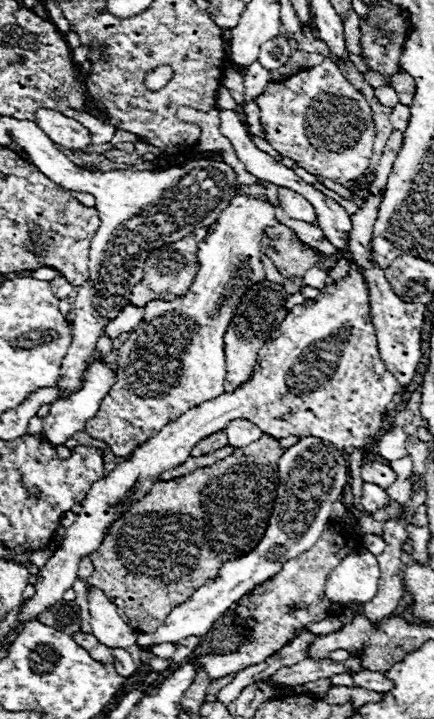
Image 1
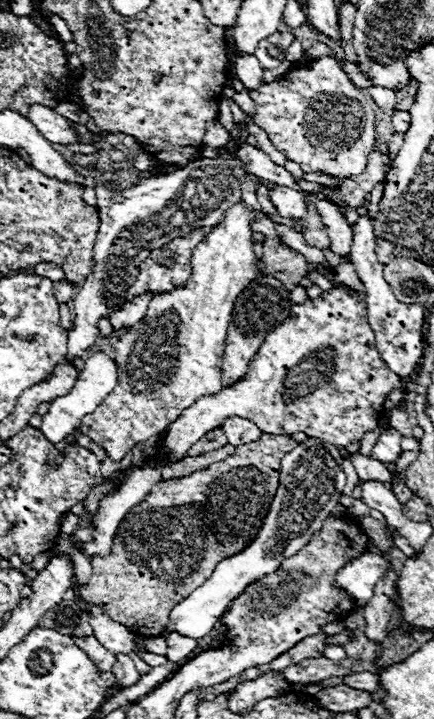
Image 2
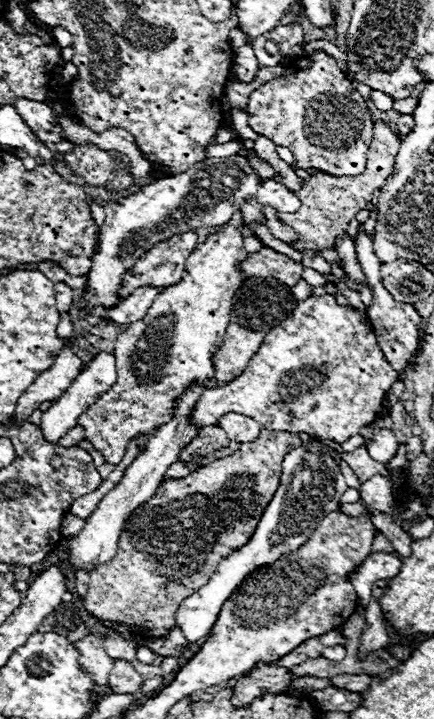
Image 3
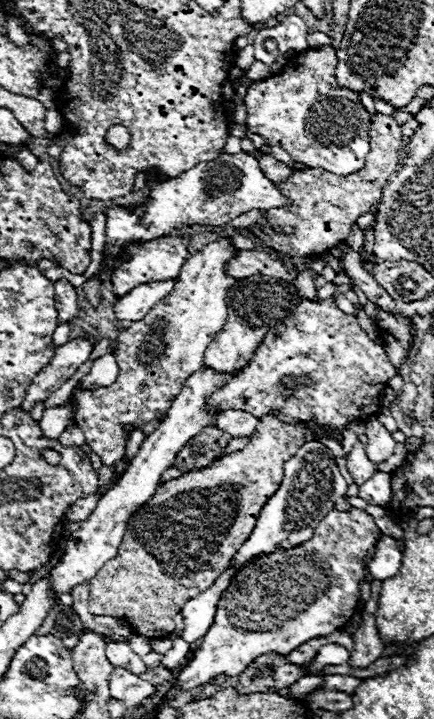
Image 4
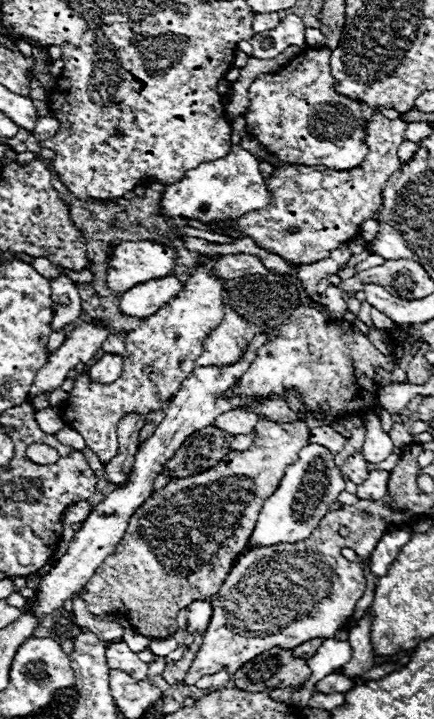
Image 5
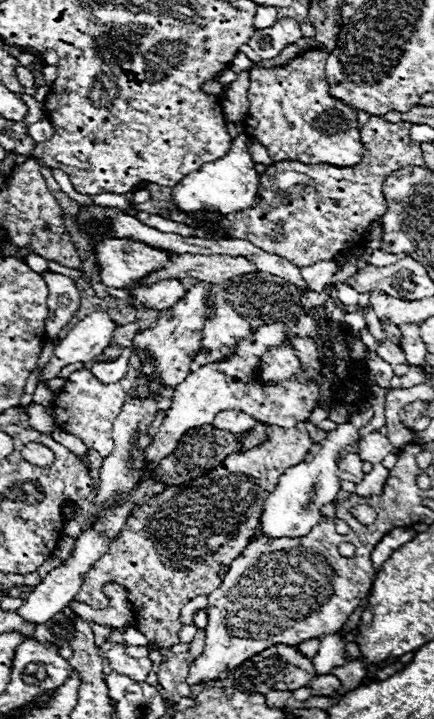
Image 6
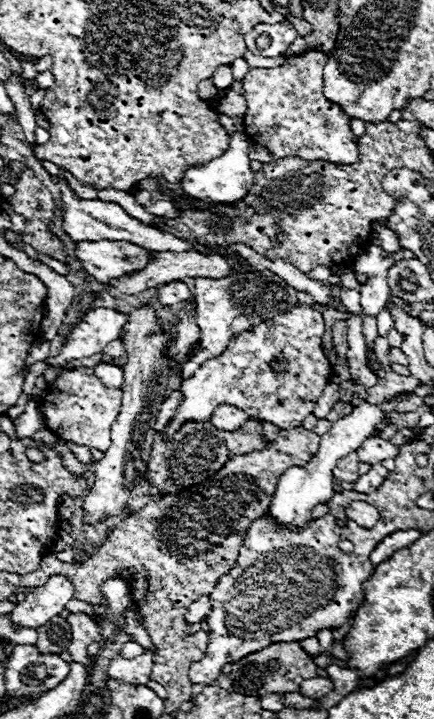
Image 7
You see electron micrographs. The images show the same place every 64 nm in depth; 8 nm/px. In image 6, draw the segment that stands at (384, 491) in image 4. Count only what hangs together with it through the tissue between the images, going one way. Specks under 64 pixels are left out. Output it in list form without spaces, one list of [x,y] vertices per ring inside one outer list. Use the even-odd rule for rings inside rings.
[[[374,464],[374,468],[364,474],[362,482],[356,484],[356,494],[358,496],[374,496],[380,494],[384,488],[384,482],[388,478],[388,470],[382,464]]]

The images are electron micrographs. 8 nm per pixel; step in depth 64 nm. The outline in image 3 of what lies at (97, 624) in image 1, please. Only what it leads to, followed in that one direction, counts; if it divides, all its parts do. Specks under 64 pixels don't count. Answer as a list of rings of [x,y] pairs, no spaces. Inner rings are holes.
[[[104,638],[104,648],[106,648],[106,654],[114,660],[128,660],[128,662],[136,660],[136,648],[128,640]]]

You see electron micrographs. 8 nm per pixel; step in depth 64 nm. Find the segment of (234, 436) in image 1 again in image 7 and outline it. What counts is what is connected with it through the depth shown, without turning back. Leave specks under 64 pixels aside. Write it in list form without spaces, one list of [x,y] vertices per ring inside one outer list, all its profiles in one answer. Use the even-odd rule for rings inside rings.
[[[222,404],[222,406],[216,406],[216,410],[212,412],[210,416],[210,422],[218,428],[218,430],[238,430],[244,422],[248,420],[248,414],[244,414],[242,410],[238,410],[236,406],[228,406],[228,404]]]

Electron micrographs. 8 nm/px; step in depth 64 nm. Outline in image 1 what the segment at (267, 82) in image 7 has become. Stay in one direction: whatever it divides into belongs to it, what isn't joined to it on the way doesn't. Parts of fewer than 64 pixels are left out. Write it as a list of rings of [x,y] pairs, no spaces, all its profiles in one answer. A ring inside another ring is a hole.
[[[324,58],[322,64],[308,70],[300,70],[284,82],[270,82],[264,94],[256,96],[254,102],[260,108],[260,124],[266,132],[266,140],[276,152],[286,158],[292,158],[306,172],[332,178],[340,184],[348,184],[350,180],[356,180],[364,172],[368,172],[374,144],[374,112],[366,102],[364,94],[360,94],[350,84],[350,80],[342,74],[334,60]]]

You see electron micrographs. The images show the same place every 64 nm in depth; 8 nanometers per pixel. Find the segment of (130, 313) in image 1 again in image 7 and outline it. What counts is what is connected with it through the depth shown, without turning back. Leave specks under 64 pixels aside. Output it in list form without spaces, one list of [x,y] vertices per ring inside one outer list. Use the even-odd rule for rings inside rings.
[[[170,282],[166,284],[160,292],[158,292],[158,300],[166,306],[170,304],[178,304],[178,302],[184,302],[184,300],[190,300],[192,298],[192,290],[188,288],[188,284],[184,282]]]

